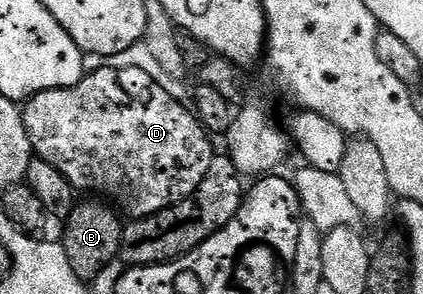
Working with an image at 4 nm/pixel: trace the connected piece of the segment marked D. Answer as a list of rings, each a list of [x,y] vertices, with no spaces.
[[[100,66],[88,71],[84,75],[83,80],[77,82],[77,86],[45,90],[41,94],[32,96],[30,100],[22,105],[21,111],[23,113],[23,121],[25,122],[25,130],[31,139],[34,155],[38,159],[49,162],[56,168],[71,183],[72,188],[76,190],[82,190],[84,188],[87,192],[95,191],[100,192],[103,196],[108,196],[112,201],[107,200],[127,218],[152,216],[169,206],[173,206],[177,202],[186,200],[187,197],[194,194],[197,186],[201,186],[205,174],[209,174],[211,159],[217,155],[217,152],[216,149],[211,149],[212,137],[209,135],[207,129],[200,124],[199,118],[195,115],[194,111],[188,105],[186,108],[181,101],[174,100],[155,79],[156,77],[152,73],[141,70],[140,68],[105,68]]]

